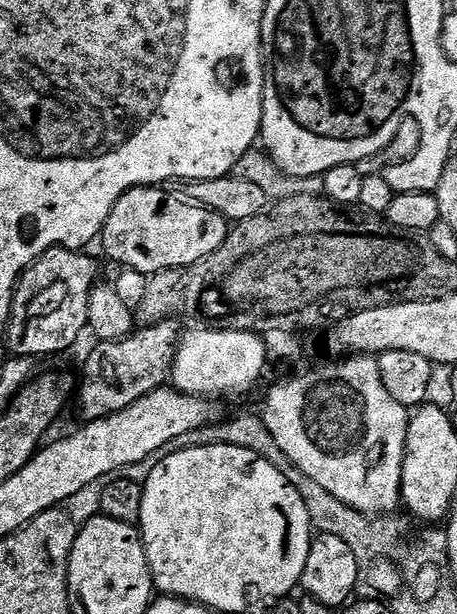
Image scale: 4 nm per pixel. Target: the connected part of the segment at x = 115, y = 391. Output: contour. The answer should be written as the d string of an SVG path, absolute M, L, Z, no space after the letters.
M173 320L160 322L154 326L143 326L134 329L132 335L128 338L111 340L110 342L98 341L97 347L89 354L89 359L85 362L85 375L79 378L79 392L77 402L81 405L82 419L85 422L94 422L100 418L111 416L147 396L152 390L162 389L170 381L173 373L173 361L177 355L177 348L181 345L183 337L182 331L177 331L178 323Z

